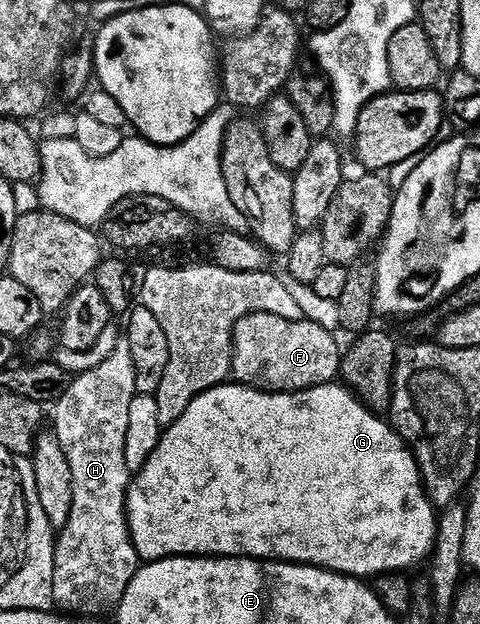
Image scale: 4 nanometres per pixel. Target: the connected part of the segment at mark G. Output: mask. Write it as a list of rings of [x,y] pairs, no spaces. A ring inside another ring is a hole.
[[[219,383],[213,387],[207,387],[203,393],[193,397],[187,409],[163,432],[162,438],[158,440],[156,451],[146,461],[146,466],[137,470],[136,476],[131,480],[130,488],[126,491],[126,521],[130,524],[130,537],[143,562],[162,561],[165,557],[253,557],[264,561],[285,561],[295,565],[317,565],[319,569],[328,569],[331,573],[343,573],[346,577],[377,579],[383,575],[401,574],[406,571],[402,569],[410,569],[413,565],[420,564],[426,556],[429,558],[435,552],[435,541],[438,539],[439,531],[439,514],[436,512],[436,506],[426,495],[422,484],[422,472],[418,469],[419,461],[414,458],[410,446],[394,432],[393,428],[379,414],[367,409],[345,384],[317,385],[315,389],[302,389],[298,393],[264,393],[261,389],[250,389],[247,385],[226,384]]]

